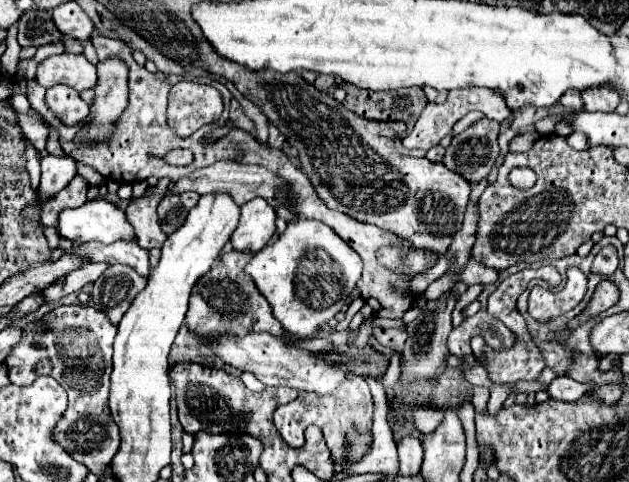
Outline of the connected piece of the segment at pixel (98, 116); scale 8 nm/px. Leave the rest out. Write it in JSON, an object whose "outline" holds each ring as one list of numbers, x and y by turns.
{"outline":[[111,57,97,63,97,87,95,103,91,105,93,123,83,129,83,137,91,141,103,141,111,135,115,119,127,107,127,65,119,57]]}

